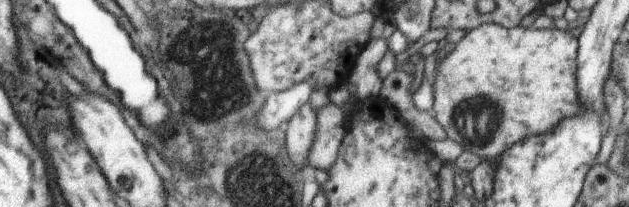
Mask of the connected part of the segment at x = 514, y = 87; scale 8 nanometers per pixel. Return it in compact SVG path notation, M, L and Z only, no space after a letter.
M483 23L468 31L437 65L431 112L448 138L460 143L464 150L476 153L482 162L492 162L496 156L504 156L518 141L542 135L558 127L560 121L582 113L577 83L578 52L578 41L568 29L542 30L523 26L506 29L497 23Z

